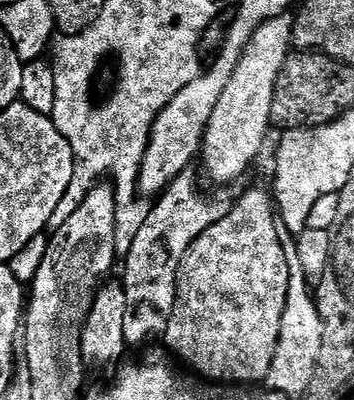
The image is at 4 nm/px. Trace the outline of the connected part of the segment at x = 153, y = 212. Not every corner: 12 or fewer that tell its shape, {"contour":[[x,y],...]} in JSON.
{"contour":[[191,170],[150,205],[122,261],[128,345],[166,333],[185,250],[225,218]]}

